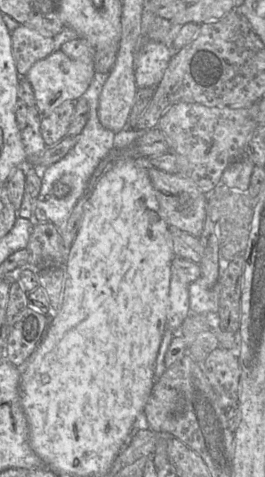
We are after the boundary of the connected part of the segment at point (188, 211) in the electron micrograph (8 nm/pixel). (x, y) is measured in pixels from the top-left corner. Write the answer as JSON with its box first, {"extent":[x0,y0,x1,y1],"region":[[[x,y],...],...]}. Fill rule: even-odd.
{"extent":[147,167,207,238],"region":[[[149,167],[147,174],[154,189],[160,211],[167,224],[199,238],[206,218],[207,195],[184,174],[172,174],[155,167]]]}

